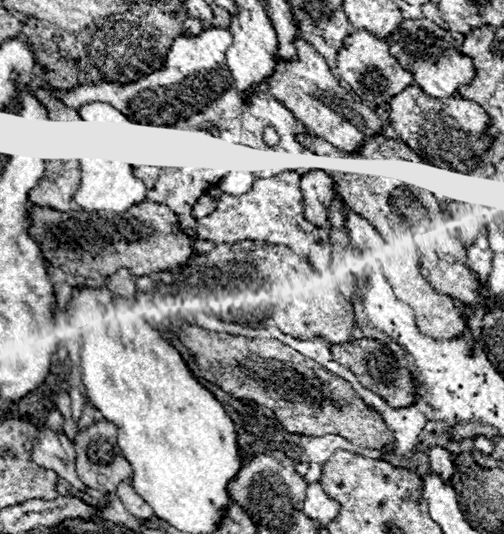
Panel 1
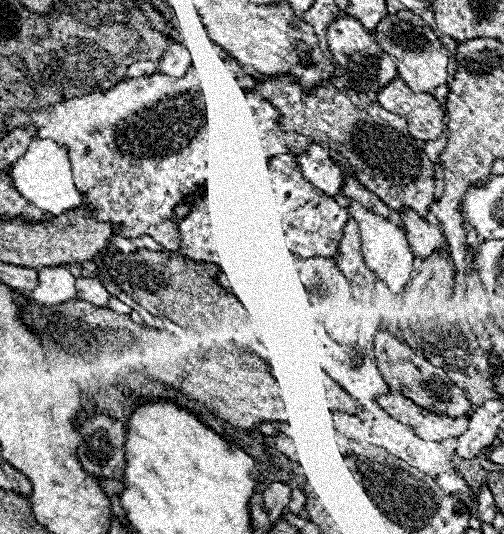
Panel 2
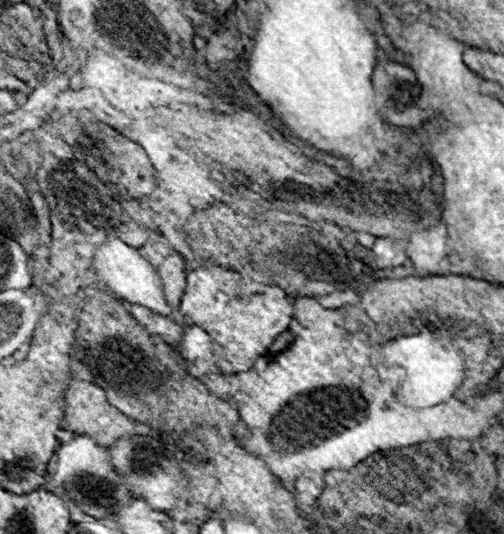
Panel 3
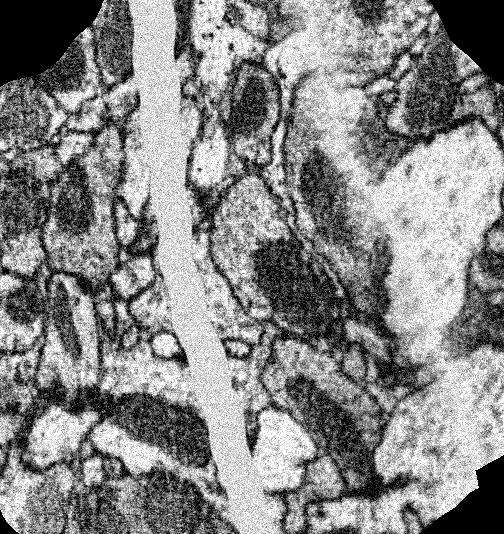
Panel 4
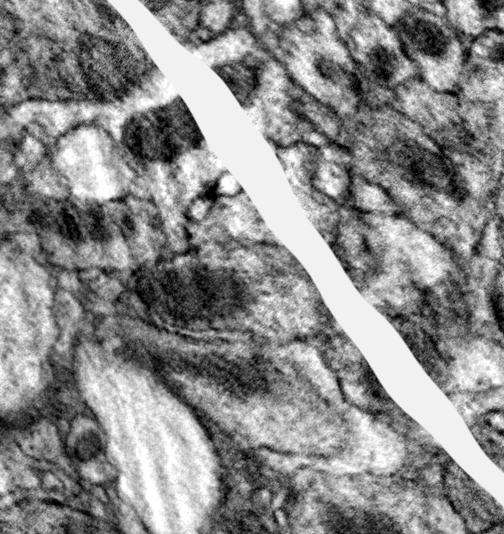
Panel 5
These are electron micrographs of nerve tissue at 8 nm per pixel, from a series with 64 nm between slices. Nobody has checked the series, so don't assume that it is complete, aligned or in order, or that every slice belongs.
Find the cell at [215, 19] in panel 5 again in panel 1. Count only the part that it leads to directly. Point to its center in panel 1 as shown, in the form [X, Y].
[198, 6]

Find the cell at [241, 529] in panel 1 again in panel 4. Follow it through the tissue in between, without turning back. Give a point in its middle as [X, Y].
[481, 103]

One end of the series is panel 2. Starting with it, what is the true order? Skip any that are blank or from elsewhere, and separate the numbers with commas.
2, 3, 5, 4, 1

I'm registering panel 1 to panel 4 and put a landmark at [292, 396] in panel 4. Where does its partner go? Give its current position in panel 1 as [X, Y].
[132, 221]

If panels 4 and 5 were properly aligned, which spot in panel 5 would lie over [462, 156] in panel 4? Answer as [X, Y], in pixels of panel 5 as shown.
[179, 502]

